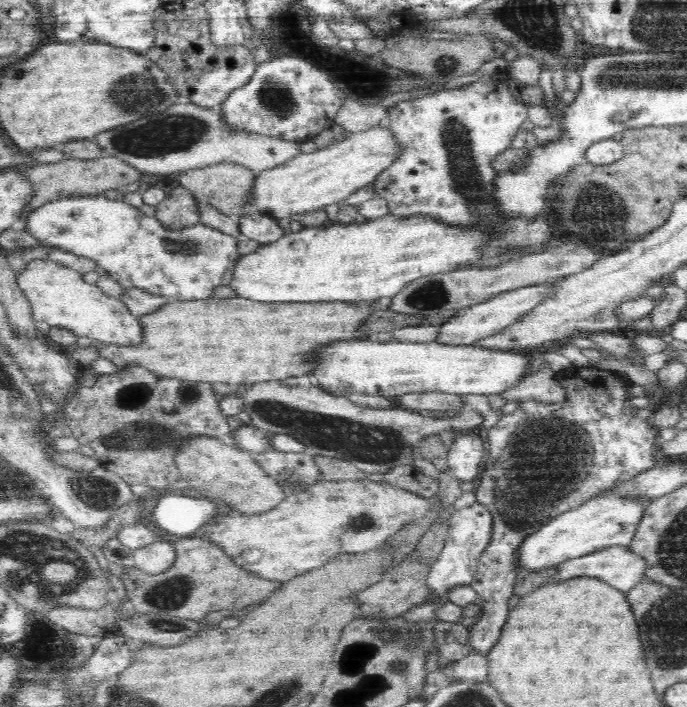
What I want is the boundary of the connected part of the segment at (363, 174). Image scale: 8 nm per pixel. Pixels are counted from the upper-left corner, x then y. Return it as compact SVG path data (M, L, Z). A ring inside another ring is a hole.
M383 123L374 126L374 128L368 128L364 132L347 133L328 147L317 149L312 153L301 152L287 163L261 172L252 185L249 204L250 206L256 206L257 212L268 214L274 219L320 210L320 208L325 208L332 202L339 202L348 198L356 190L373 183L376 177L385 168L388 168L400 153L400 147L397 145L393 134Z

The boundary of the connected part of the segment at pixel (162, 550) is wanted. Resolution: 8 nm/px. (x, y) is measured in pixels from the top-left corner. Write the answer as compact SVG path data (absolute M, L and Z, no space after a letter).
M152 542L132 551L134 566L148 574L160 574L175 561L175 548L170 542Z

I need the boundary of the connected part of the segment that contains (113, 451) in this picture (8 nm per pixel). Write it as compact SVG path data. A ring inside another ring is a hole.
M134 366L134 368L126 369L126 371L119 370L120 372L110 375L97 375L96 384L94 384L91 388L85 388L78 385L74 396L72 396L68 402L68 406L64 408L66 424L70 427L72 436L76 437L81 445L86 445L94 451L95 457L102 467L106 467L108 470L115 472L130 486L134 484L144 484L144 486L149 486L150 488L164 489L166 486L178 484L178 482L182 482L182 478L180 476L180 471L175 465L176 463L174 463L174 459L176 458L176 454L182 450L181 442L184 439L193 436L218 438L219 436L222 436L222 434L230 433L230 427L228 426L228 421L226 421L226 416L224 416L219 409L220 397L214 392L212 383L174 380L174 378L156 378L158 375L150 373L150 371L142 368L141 366Z

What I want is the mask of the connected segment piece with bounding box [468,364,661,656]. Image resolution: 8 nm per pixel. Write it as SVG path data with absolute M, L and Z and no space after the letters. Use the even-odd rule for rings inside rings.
M561 364L556 368L556 381L558 385L564 389L566 393L565 399L562 403L548 404L541 403L535 400L521 401L518 408L510 414L503 414L500 420L492 427L488 429L488 451L486 452L486 460L484 462L483 469L477 481L479 485L474 490L476 500L480 502L484 507L488 507L490 513L492 513L492 540L490 544L486 546L486 550L480 556L478 560L477 570L470 586L477 592L483 603L483 615L480 618L478 624L474 624L469 629L469 642L468 645L474 651L487 656L492 650L492 647L498 642L501 636L501 632L506 620L508 618L509 609L508 601L514 595L513 586L516 582L516 576L518 576L517 566L517 550L520 543L533 532L536 532L545 522L548 522L551 518L558 516L568 510L574 510L578 506L582 506L588 499L600 494L602 491L613 487L615 484L626 482L631 478L634 478L639 472L643 470L650 470L657 467L661 462L659 457L659 444L658 438L659 429L653 426L651 422L645 421L638 417L638 407L632 406L628 401L632 396L628 393L630 383L622 377L622 374L616 371L602 370L596 367L579 367L572 364Z

